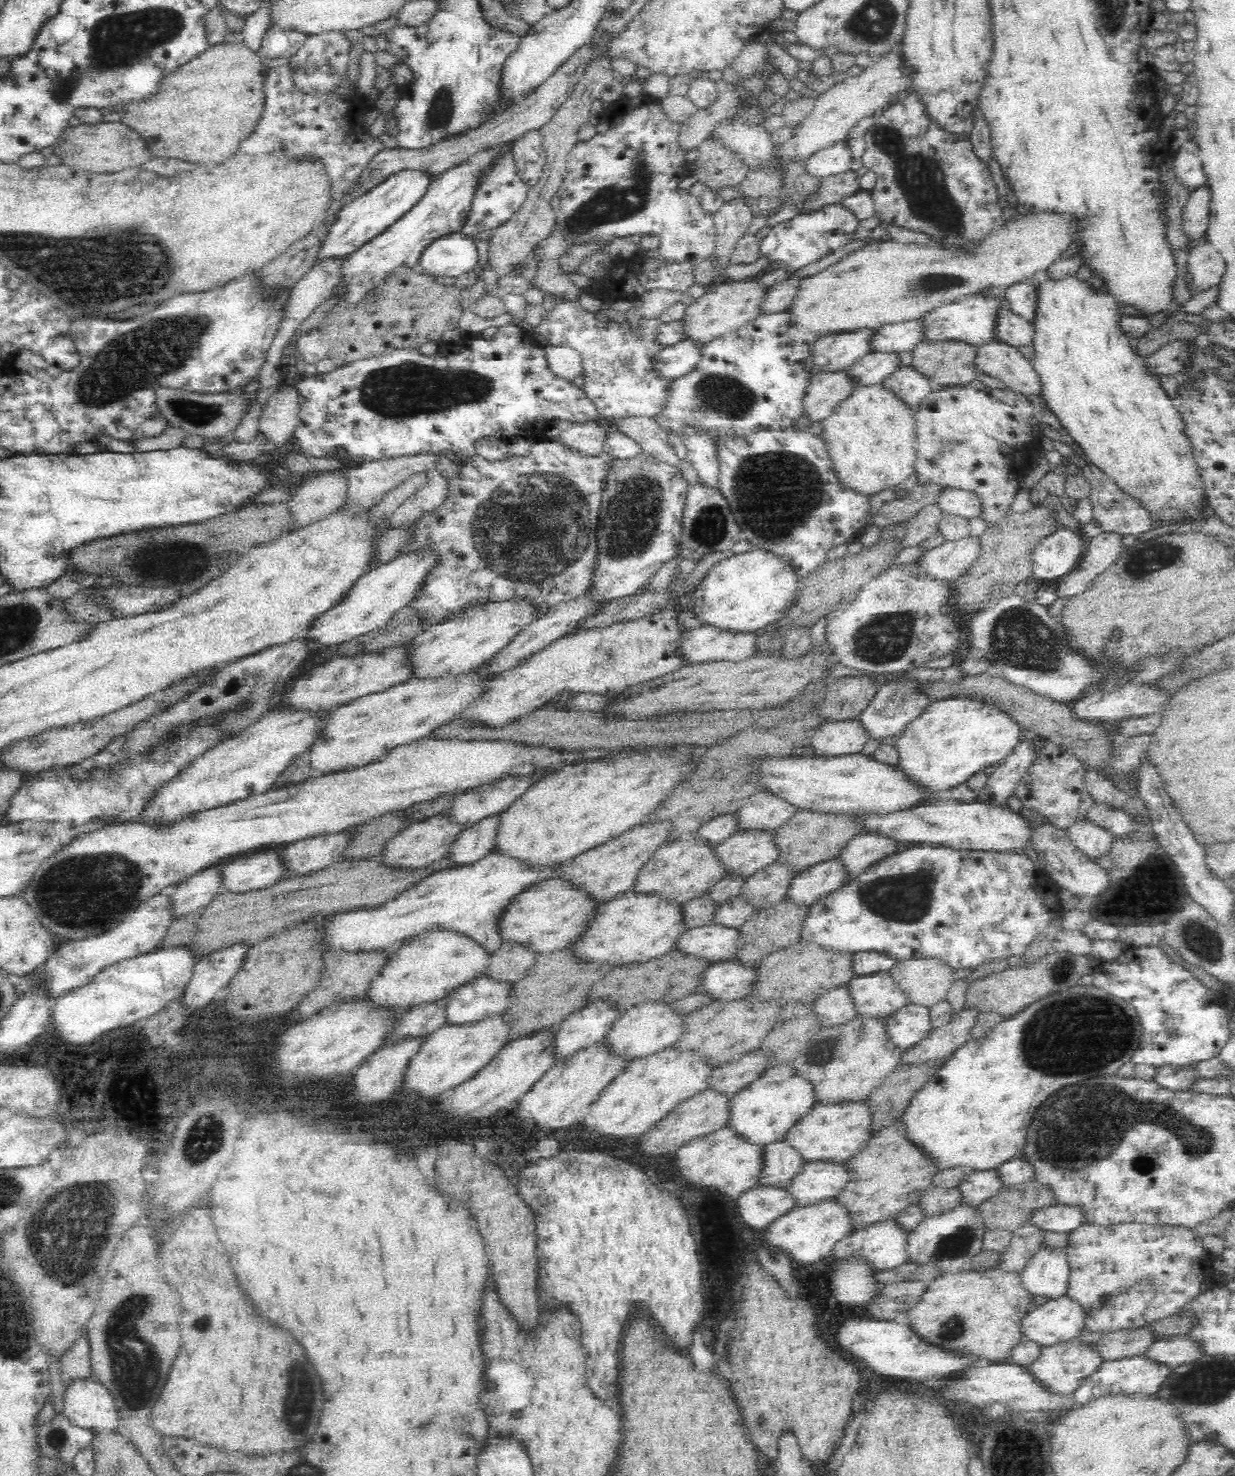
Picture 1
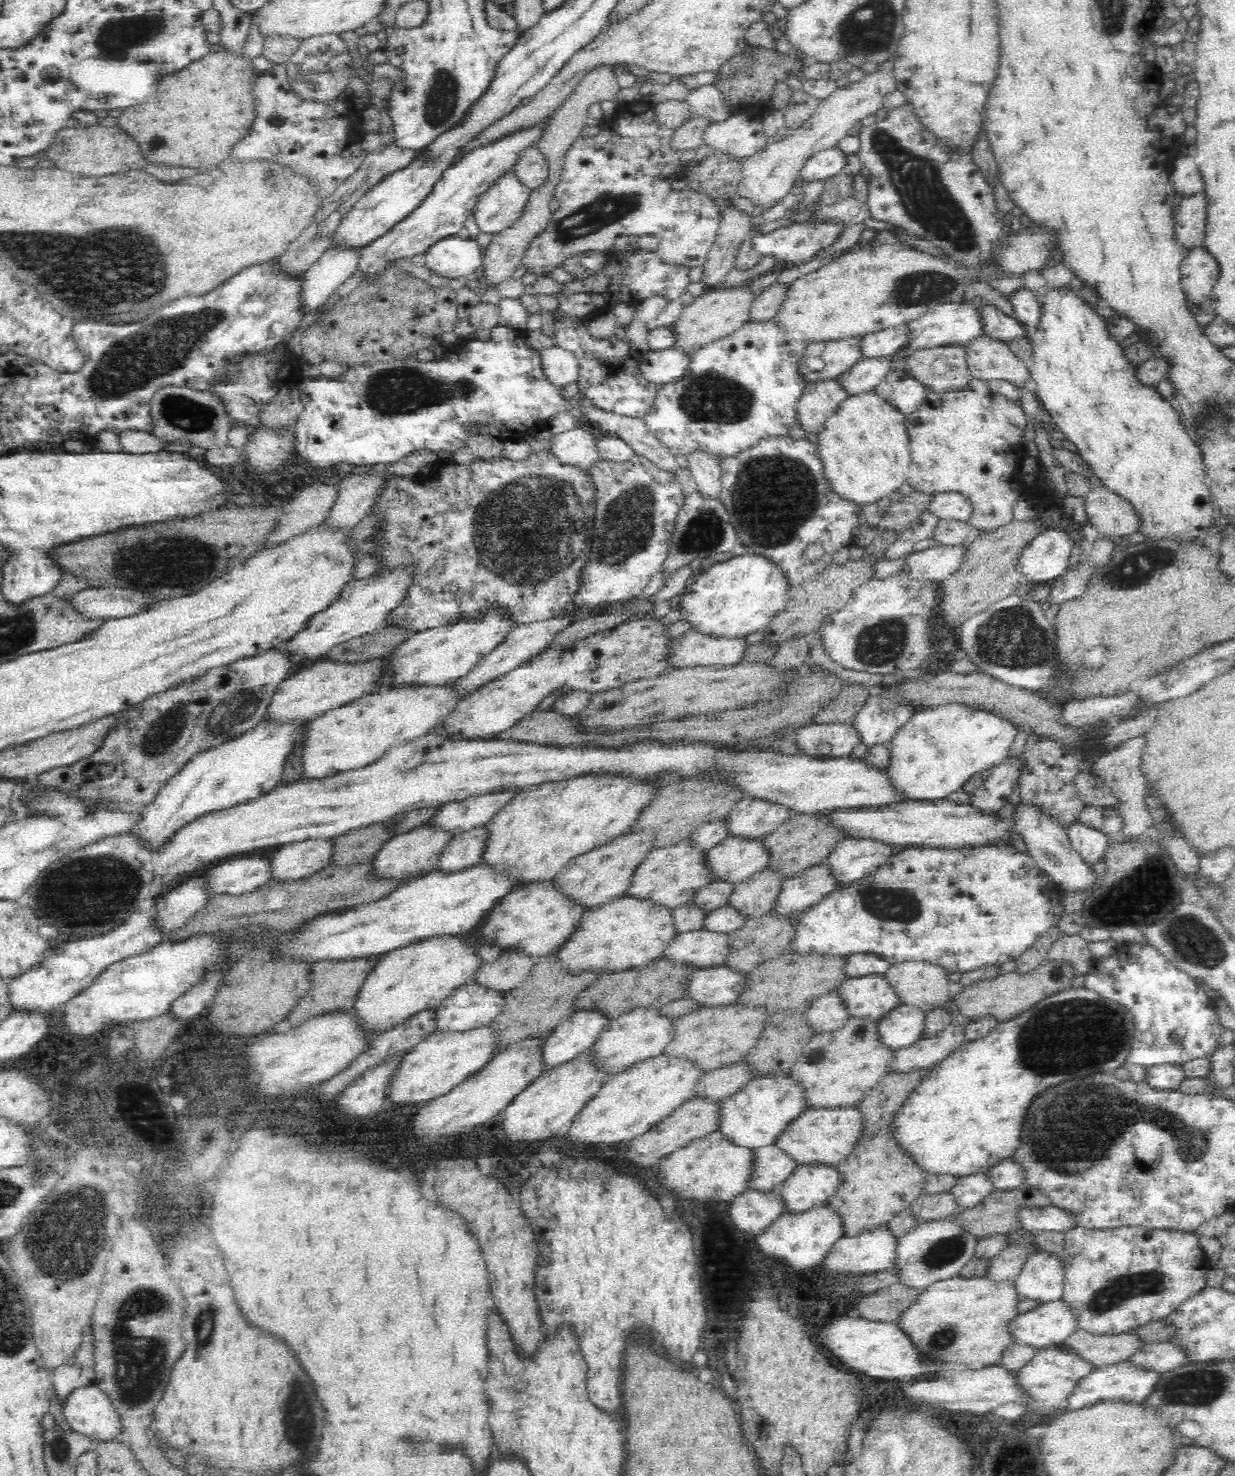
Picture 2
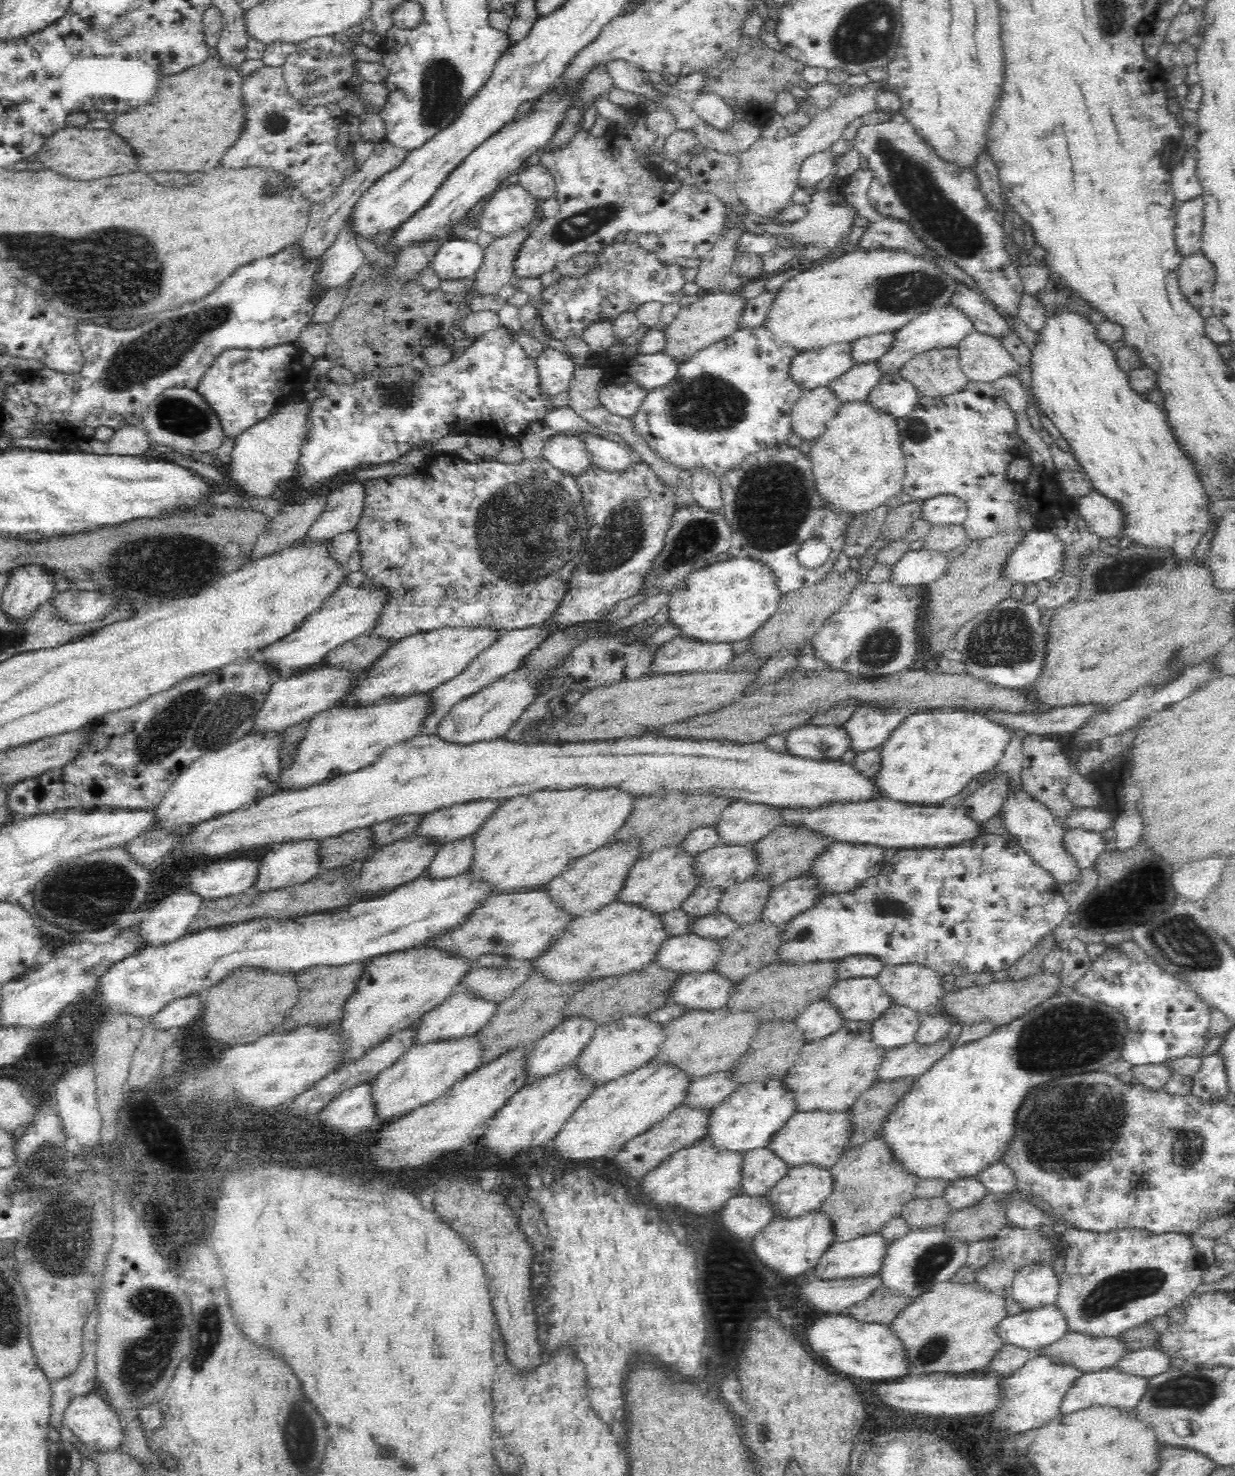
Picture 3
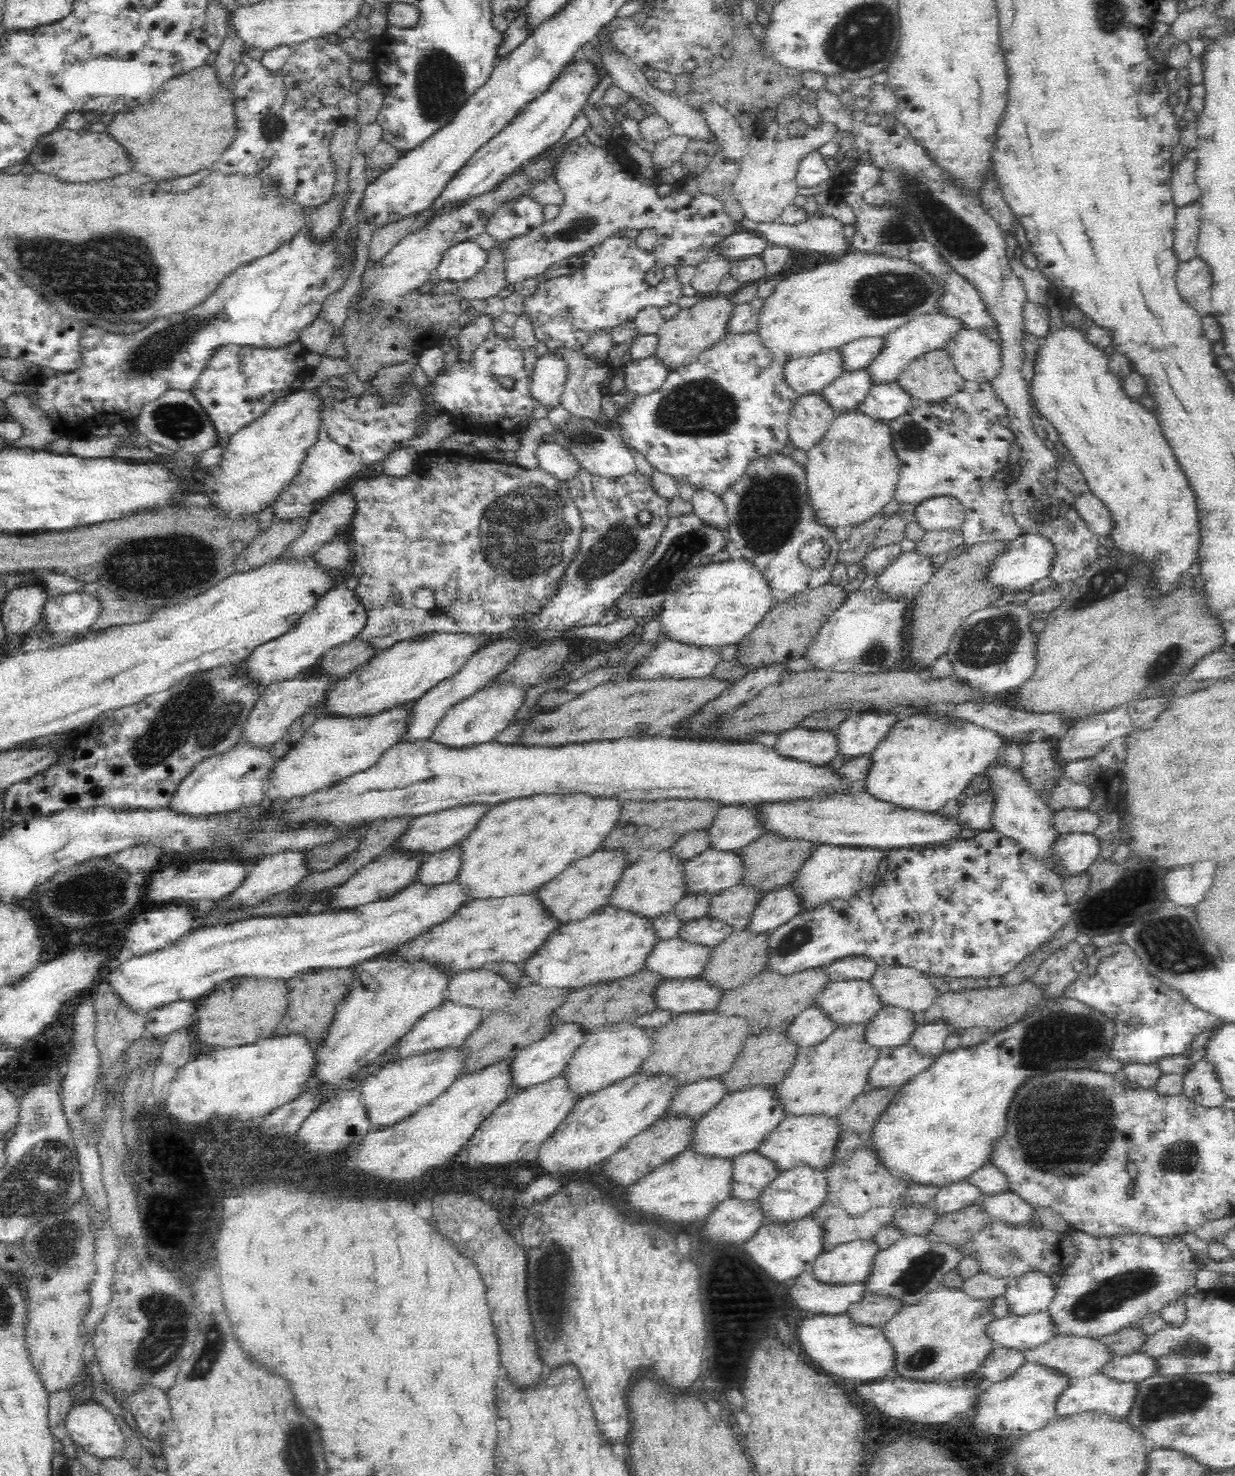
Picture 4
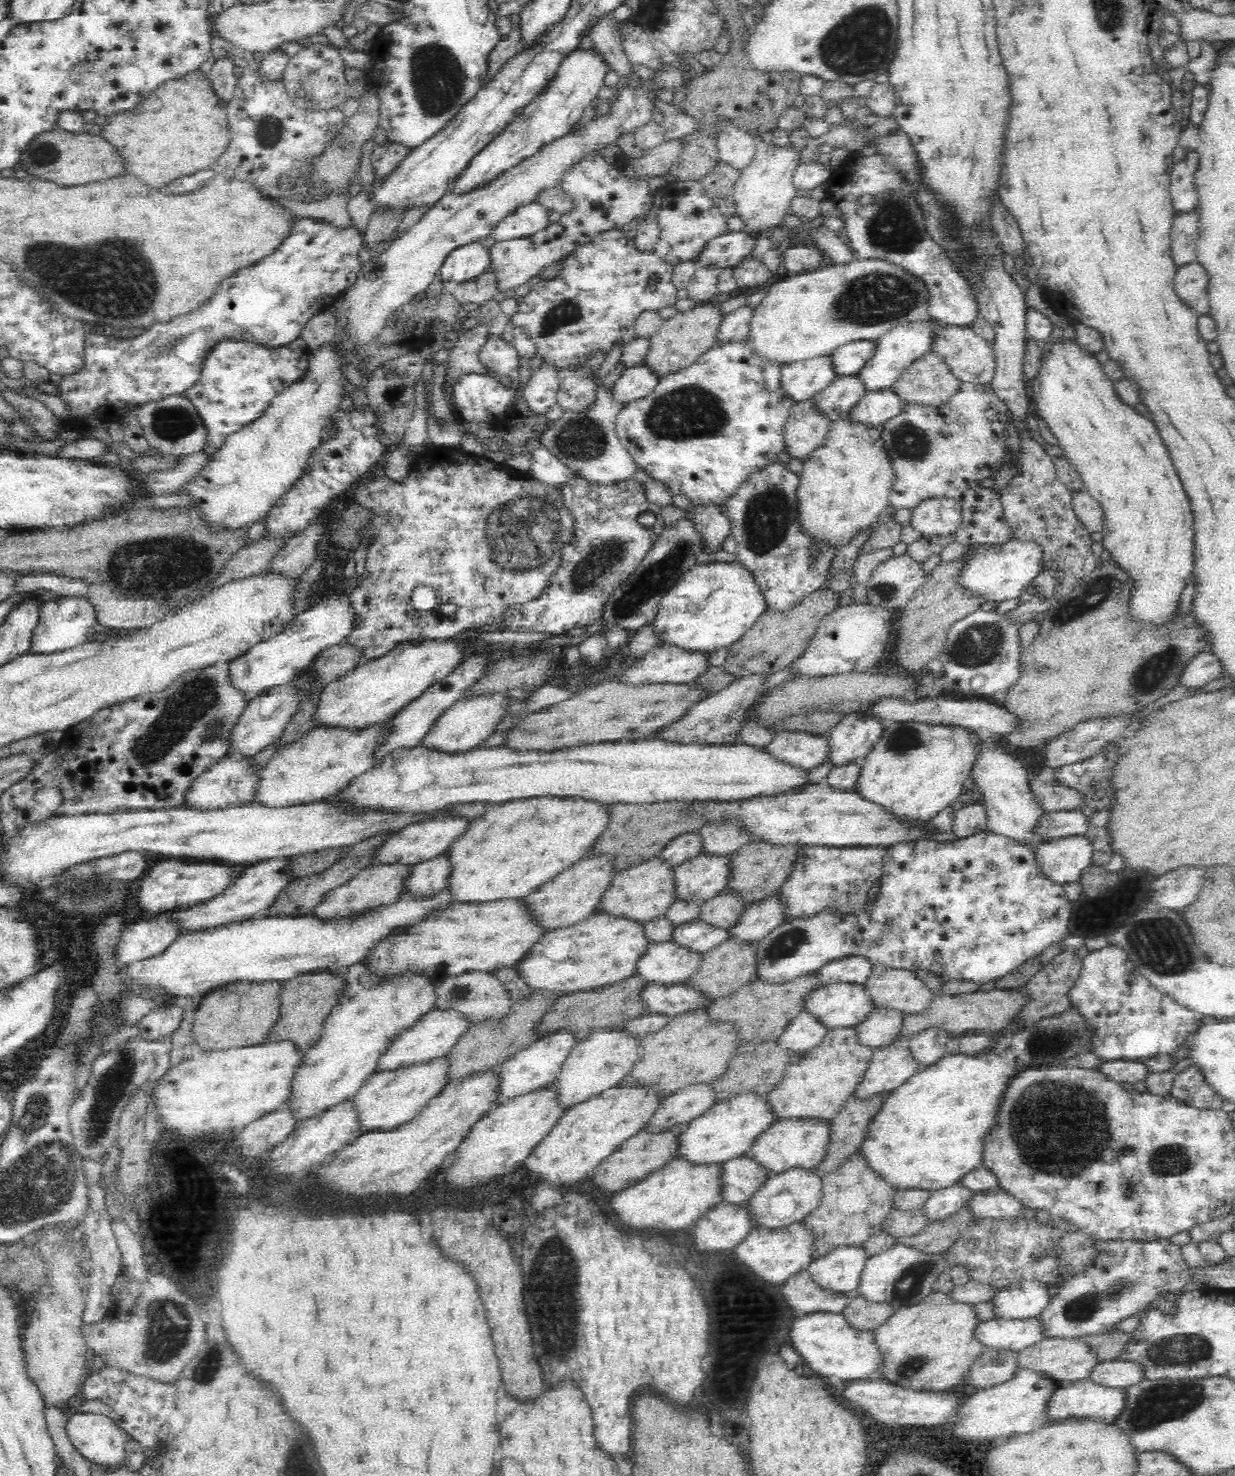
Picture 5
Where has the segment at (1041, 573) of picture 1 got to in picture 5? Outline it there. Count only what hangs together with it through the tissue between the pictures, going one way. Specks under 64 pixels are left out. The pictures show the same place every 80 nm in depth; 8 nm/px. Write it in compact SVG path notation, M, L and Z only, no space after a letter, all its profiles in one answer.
M1014 539L998 545L970 545L967 552L972 555L972 560L962 570L960 583L973 594L996 603L1020 597L1044 568L1044 547L1034 539Z

